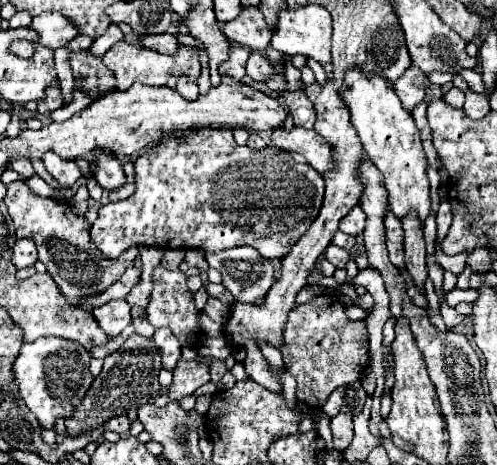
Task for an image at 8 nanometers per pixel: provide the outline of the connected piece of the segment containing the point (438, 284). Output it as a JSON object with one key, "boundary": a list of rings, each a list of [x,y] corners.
{"boundary":[[[433,255],[427,257],[427,265],[429,265],[429,271],[431,271],[429,277],[431,277],[433,285],[435,285],[435,291],[439,291],[441,295],[445,295],[445,289],[443,289],[443,269],[437,265],[437,261],[435,261]]]}

